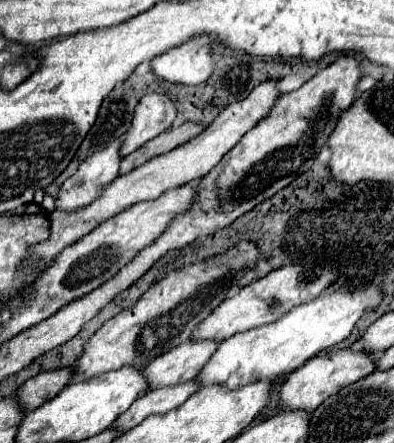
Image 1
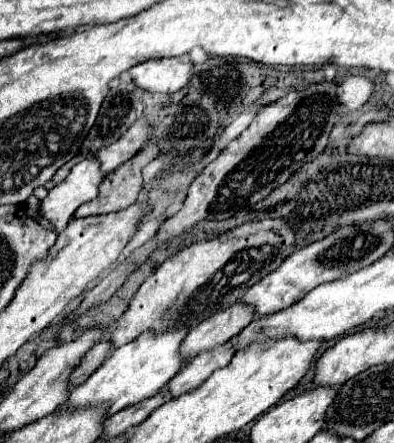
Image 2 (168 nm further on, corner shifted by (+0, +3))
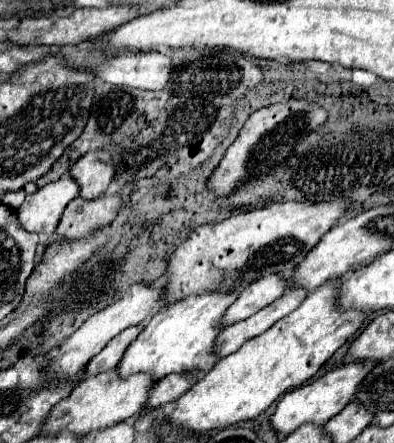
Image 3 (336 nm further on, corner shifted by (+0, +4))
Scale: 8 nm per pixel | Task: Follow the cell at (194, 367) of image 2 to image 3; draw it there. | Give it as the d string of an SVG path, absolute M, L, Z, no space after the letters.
M287 288L285 294L281 298L277 298L273 304L265 306L263 310L259 310L257 314L253 314L251 318L243 320L243 322L235 322L231 326L227 326L221 336L217 338L215 344L215 352L219 356L229 356L233 354L237 348L241 348L241 344L245 344L249 338L255 338L259 334L263 334L271 324L275 324L277 320L285 318L289 312L293 312L301 300L305 300L309 292L305 292L305 288Z

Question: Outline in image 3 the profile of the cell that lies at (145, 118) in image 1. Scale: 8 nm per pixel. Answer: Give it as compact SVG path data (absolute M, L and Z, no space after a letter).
M93 150L79 158L69 174L73 180L77 180L81 188L79 198L93 200L107 190L109 182L115 176L115 164L107 150Z

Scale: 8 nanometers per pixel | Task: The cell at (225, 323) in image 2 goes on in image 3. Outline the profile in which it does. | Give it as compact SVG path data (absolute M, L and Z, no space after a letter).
M277 274L261 276L261 280L253 280L253 284L243 288L239 298L235 300L235 304L225 312L223 324L229 326L237 320L245 320L245 318L253 316L261 308L275 302L285 292L285 288L287 288L287 280Z

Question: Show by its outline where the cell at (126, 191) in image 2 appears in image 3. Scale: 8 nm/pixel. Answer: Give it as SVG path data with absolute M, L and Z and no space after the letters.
M105 196L97 200L71 200L59 220L57 232L49 238L47 244L55 244L57 240L89 238L93 232L97 232L97 228L103 228L113 222L119 212L119 206L119 196Z

